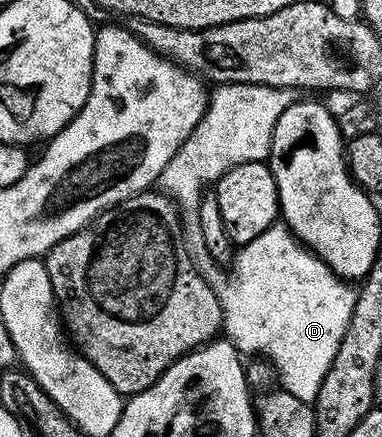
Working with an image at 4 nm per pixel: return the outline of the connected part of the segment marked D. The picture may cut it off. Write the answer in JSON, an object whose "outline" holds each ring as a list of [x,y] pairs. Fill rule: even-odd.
{"outline":[[[285,226],[265,230],[261,238],[242,245],[234,257],[229,279],[232,289],[230,296],[227,296],[227,308],[223,311],[226,339],[244,357],[255,356],[251,358],[266,361],[282,391],[312,405],[341,350],[341,342],[349,330],[349,322],[357,306],[358,291],[340,280],[314,253],[307,251]]]}

